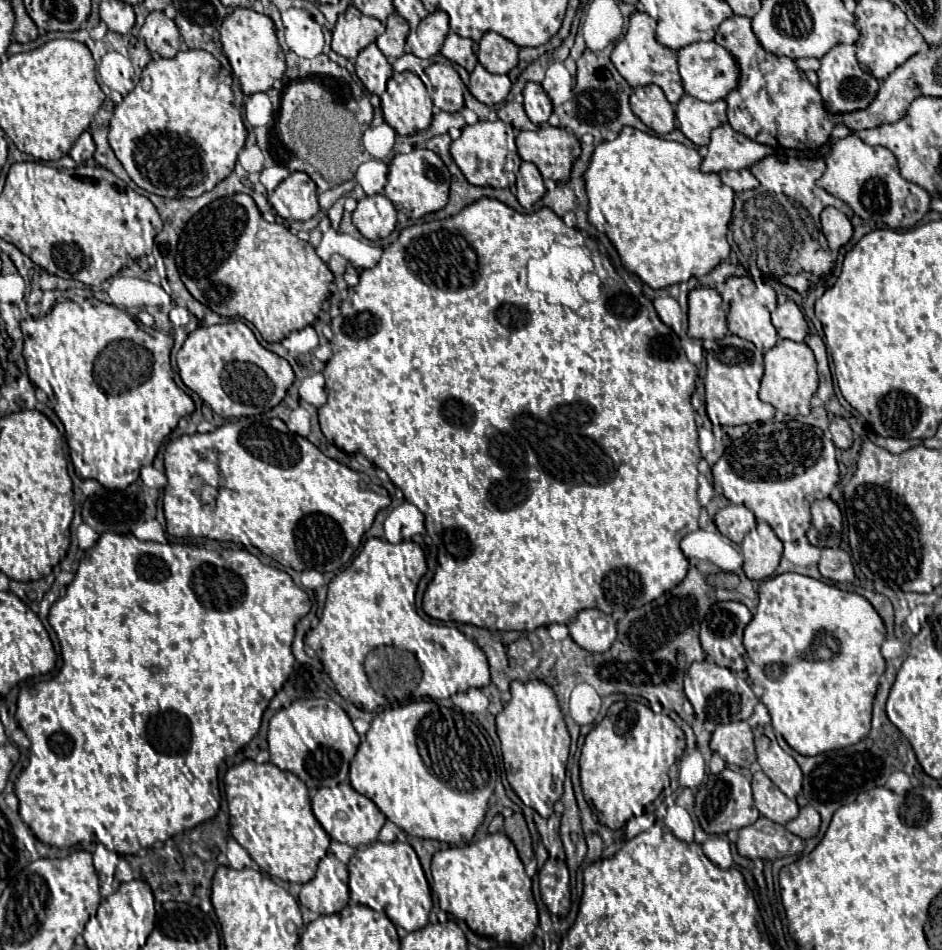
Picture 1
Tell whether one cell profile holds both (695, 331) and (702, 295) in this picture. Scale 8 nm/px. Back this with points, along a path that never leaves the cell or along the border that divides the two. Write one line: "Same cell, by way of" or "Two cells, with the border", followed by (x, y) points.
Same cell, by way of (696, 299)

